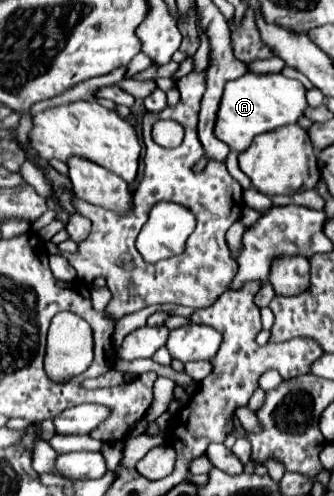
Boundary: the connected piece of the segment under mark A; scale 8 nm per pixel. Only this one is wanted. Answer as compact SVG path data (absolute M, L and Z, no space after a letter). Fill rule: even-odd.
M244 73L242 77L228 81L218 109L214 133L220 141L224 141L230 147L230 151L242 153L250 147L256 135L268 133L282 125L296 123L304 115L304 109L308 107L304 97L306 97L304 85L296 79L284 77L282 73L274 73L274 75Z

